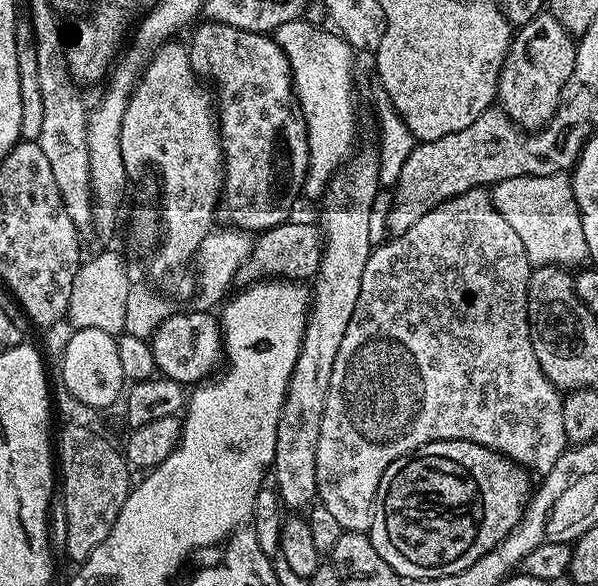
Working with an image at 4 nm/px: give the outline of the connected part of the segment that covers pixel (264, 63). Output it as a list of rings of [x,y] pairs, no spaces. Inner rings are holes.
[[[205,20],[195,26],[196,34],[188,49],[192,70],[201,79],[212,77],[216,84],[220,144],[224,146],[224,188],[219,212],[229,226],[245,231],[263,231],[289,220],[296,196],[301,196],[308,177],[308,128],[296,99],[292,68],[275,36],[251,33],[222,21]]]

